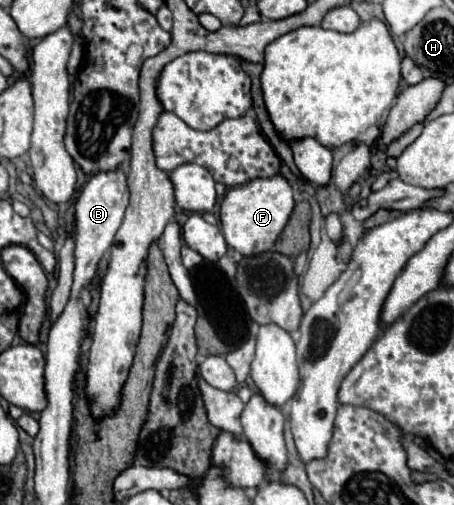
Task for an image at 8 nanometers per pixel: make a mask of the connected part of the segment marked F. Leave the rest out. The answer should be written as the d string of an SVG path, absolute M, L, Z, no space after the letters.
M276 174L272 178L254 178L244 186L234 186L226 192L220 208L220 226L226 238L226 244L240 252L242 256L256 256L270 252L286 226L294 208L292 188L284 176Z

